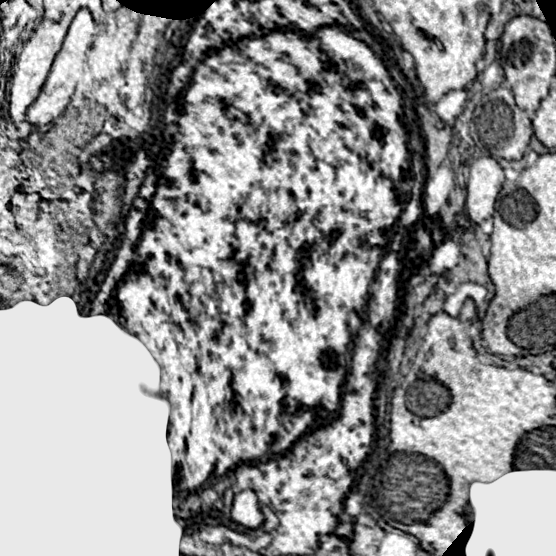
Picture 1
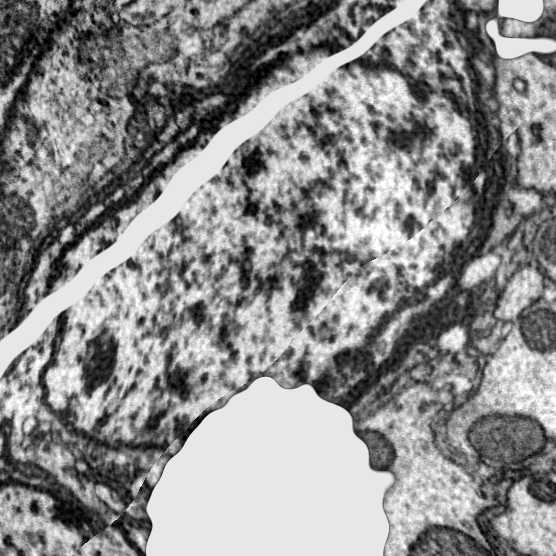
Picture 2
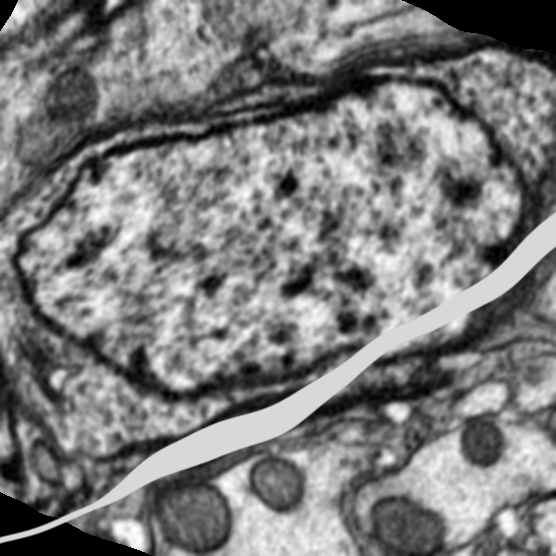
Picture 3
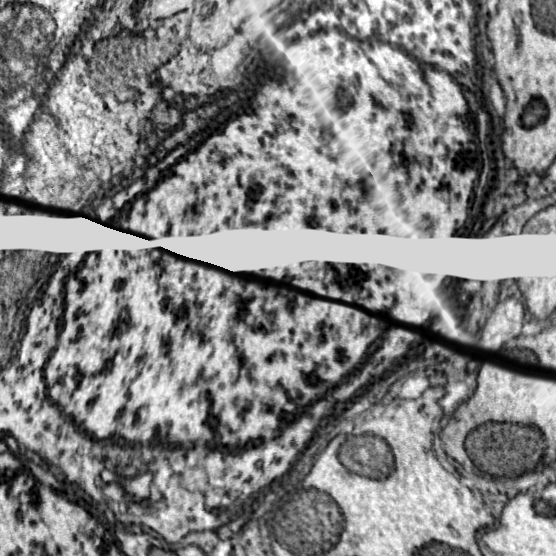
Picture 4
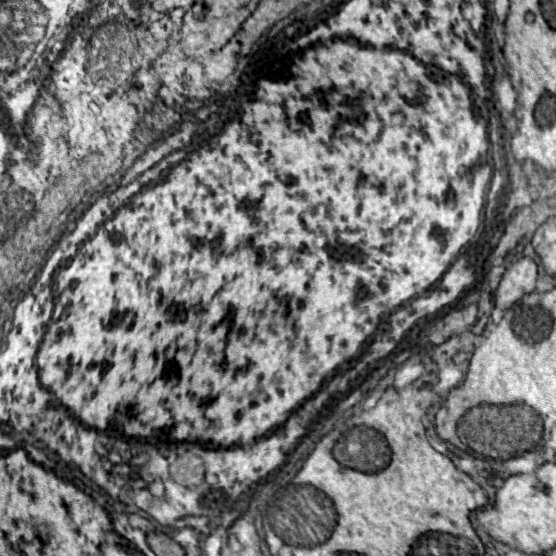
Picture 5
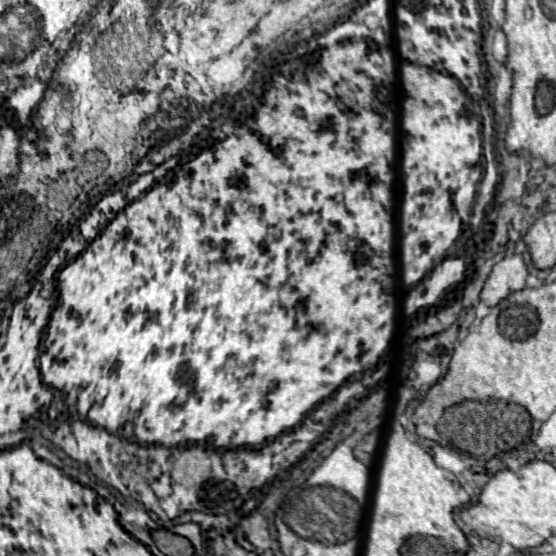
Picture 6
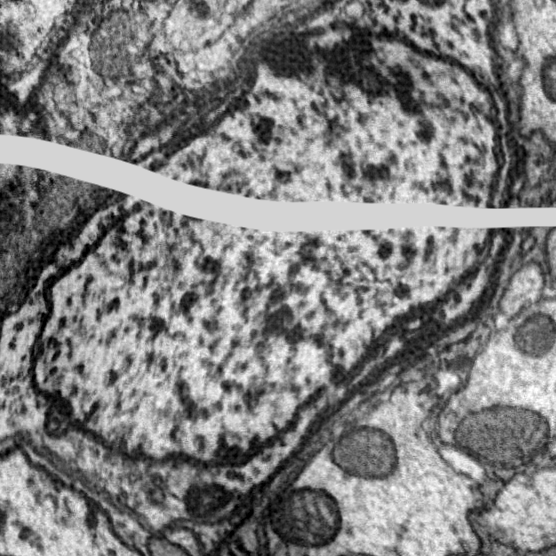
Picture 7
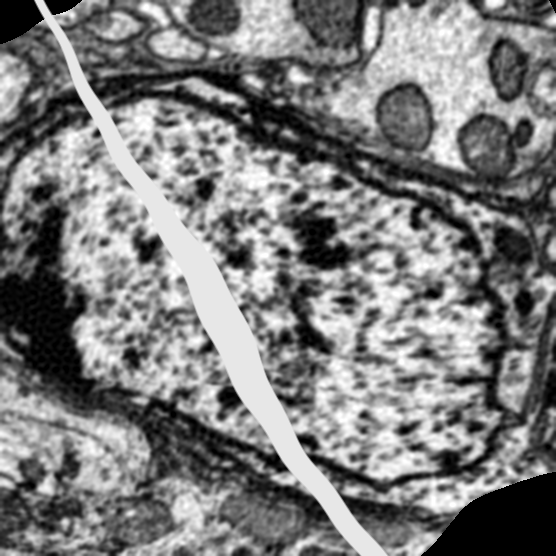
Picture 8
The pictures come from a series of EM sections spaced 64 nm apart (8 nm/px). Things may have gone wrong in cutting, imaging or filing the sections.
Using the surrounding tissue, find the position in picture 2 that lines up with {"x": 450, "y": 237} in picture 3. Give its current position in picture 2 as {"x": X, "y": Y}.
{"x": 419, "y": 182}

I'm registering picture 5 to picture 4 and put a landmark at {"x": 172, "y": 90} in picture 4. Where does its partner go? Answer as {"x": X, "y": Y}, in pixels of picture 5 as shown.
{"x": 171, "y": 88}

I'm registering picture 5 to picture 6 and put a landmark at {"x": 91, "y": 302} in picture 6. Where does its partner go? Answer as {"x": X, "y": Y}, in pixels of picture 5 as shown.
{"x": 86, "y": 302}

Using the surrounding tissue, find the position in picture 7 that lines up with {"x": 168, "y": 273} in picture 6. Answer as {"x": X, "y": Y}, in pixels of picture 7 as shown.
{"x": 160, "y": 286}

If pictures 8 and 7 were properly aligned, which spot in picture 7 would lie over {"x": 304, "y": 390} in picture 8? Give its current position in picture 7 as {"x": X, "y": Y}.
{"x": 167, "y": 254}

